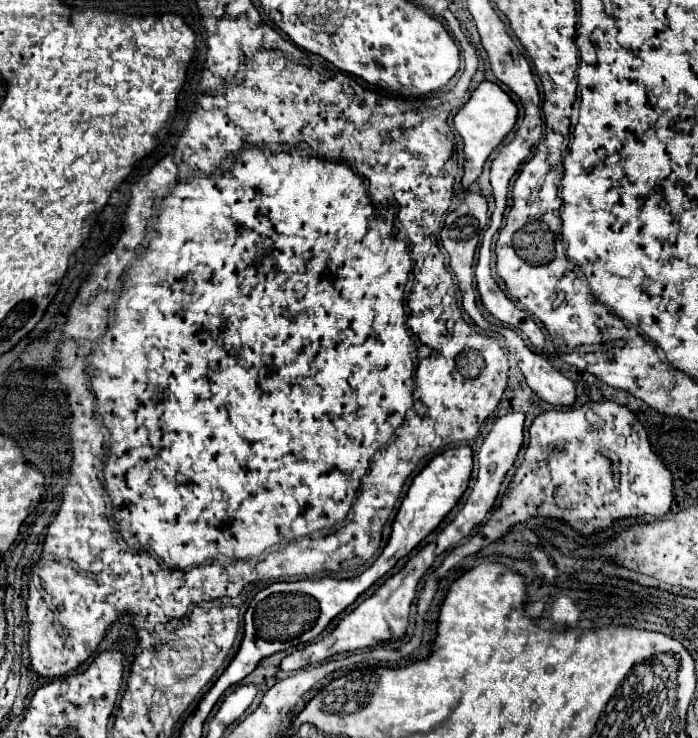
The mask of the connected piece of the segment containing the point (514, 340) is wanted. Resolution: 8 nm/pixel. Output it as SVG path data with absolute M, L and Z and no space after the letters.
M494 326L496 334L504 336L508 350L516 356L518 368L522 370L526 384L536 392L538 398L552 406L572 406L576 400L574 382L552 368L552 364L528 350L524 340L510 328Z

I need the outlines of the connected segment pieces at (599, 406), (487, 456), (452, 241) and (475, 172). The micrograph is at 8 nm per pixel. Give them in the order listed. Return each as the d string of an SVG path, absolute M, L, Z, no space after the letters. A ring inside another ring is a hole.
M590 402L578 410L548 410L540 414L530 426L530 444L524 462L512 478L510 492L504 494L500 508L482 526L478 538L470 538L466 544L450 550L444 562L432 572L418 596L416 624L422 624L428 604L434 598L438 578L446 576L464 556L476 554L482 546L500 540L512 526L534 516L558 518L582 536L590 536L610 528L622 518L646 514L660 518L670 512L674 502L672 482L672 472L652 452L646 430L626 406ZM588 412L598 416L598 428L588 420Z
M510 412L502 418L496 420L496 424L492 426L490 434L486 436L480 452L478 452L478 464L480 464L480 470L478 470L478 480L464 504L464 508L456 514L456 518L452 520L452 524L448 524L436 538L436 556L444 554L446 550L454 548L454 544L458 544L462 538L466 538L474 526L478 526L484 516L490 512L490 508L494 506L494 500L498 496L498 490L500 490L500 484L504 480L504 476L508 474L508 470L512 468L512 464L516 462L516 456L522 448L522 428L524 428L524 414L522 412Z
M468 194L466 200L456 208L452 210L446 220L444 220L444 228L439 234L439 239L442 242L442 246L446 248L448 256L450 256L450 266L458 278L458 288L462 292L462 308L468 312L468 316L472 318L472 322L476 326L480 326L480 312L476 308L476 294L474 294L474 272L472 272L472 262L474 262L474 252L476 252L476 246L480 242L480 234L484 232L488 224L488 202L484 196L480 194Z
M484 80L482 84L478 84L478 88L472 92L470 100L458 110L458 114L454 116L454 126L456 126L458 134L464 140L464 152L466 152L464 176L462 176L462 186L464 188L468 188L480 176L480 172L484 168L484 162L488 160L490 152L514 128L516 116L518 116L518 108L512 102L512 98L498 84L488 82L488 80Z

